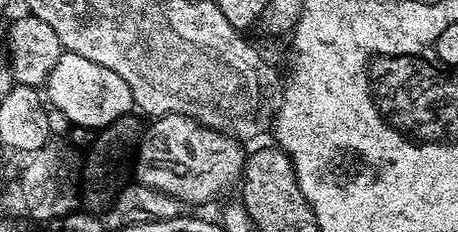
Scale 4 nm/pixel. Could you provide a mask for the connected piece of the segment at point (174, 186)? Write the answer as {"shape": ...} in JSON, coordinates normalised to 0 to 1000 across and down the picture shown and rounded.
{"shape":[[[395,491],[332,513],[319,539],[301,629],[293,772],[400,866],[408,888],[452,879],[474,858],[493,810],[511,793],[515,806],[531,750],[535,651],[524,608]]]}

